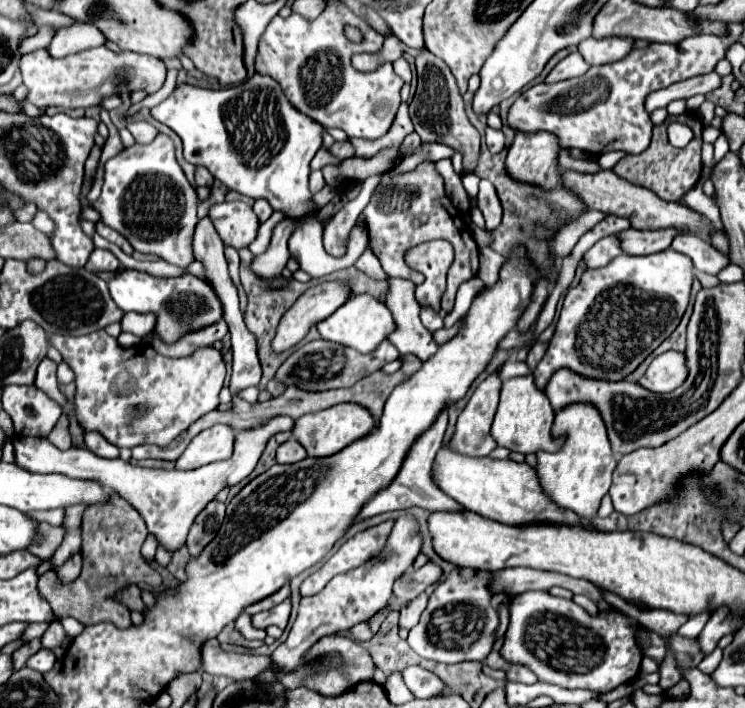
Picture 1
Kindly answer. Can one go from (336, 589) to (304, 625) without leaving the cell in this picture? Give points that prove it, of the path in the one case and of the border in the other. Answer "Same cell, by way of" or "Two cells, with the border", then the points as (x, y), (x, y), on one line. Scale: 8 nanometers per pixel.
Same cell, by way of (304, 619)

